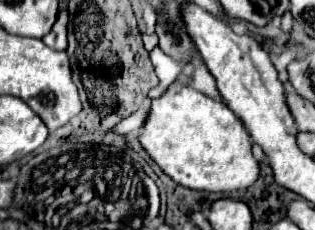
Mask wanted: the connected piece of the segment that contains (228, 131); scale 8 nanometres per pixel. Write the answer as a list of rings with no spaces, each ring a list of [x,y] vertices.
[[[171,84],[163,96],[151,100],[139,142],[151,160],[183,188],[231,192],[257,180],[259,164],[251,154],[251,138],[241,120],[227,106],[191,86]]]

